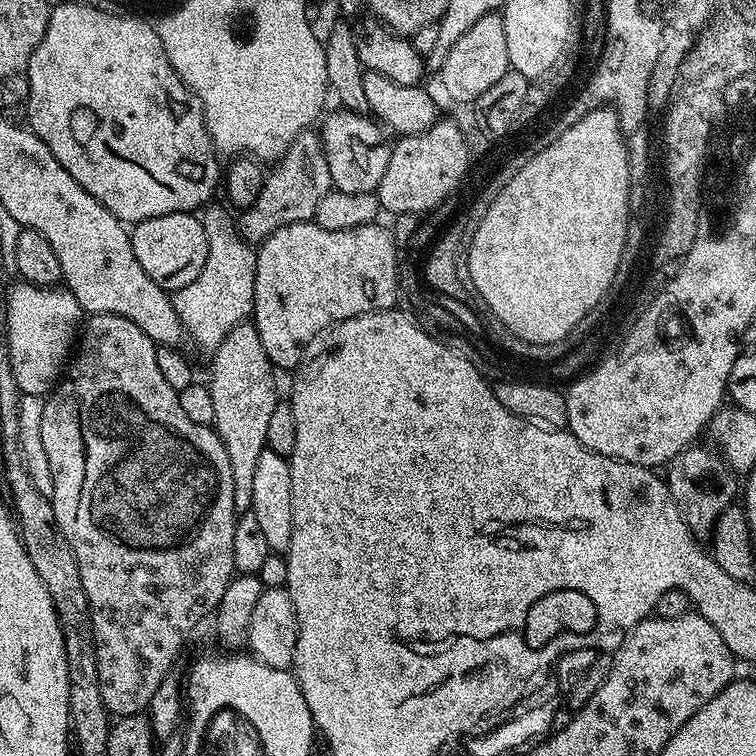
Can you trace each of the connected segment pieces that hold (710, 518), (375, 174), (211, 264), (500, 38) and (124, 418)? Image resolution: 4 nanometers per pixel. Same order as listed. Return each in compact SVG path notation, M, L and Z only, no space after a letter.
M689 446L667 465L666 483L686 526L697 538L708 538L722 510L733 507L738 496L738 476L715 447Z
M329 111L323 117L324 125L322 120L318 128L320 141L324 143L326 166L330 166L332 187L346 194L375 192L382 182L382 174L386 174L386 162L390 162L392 153L392 144L384 137L385 129L363 113L335 111Z
M205 207L202 212L208 234L206 266L190 286L182 286L171 293L172 305L187 339L205 348L208 354L216 351L222 338L226 338L234 326L245 323L252 316L257 253L257 249L241 236L234 216L231 216L233 213L227 207L212 207Z
M494 11L478 18L478 22L474 22L474 26L470 26L470 30L466 30L466 34L462 34L454 46L450 46L443 60L439 61L438 68L440 84L450 99L471 105L479 96L486 94L486 90L490 90L490 86L494 86L494 82L498 82L498 78L510 70L503 15Z
M114 314L89 315L83 321L74 355L66 368L66 375L44 400L42 410L42 447L46 450L46 458L50 461L50 474L54 478L50 497L54 505L54 518L58 518L58 530L62 530L66 542L70 542L70 550L74 550L74 558L78 558L78 574L82 578L82 587L86 590L92 615L102 702L106 710L116 718L138 716L147 709L150 698L154 698L154 690L158 690L162 678L166 678L173 671L172 663L175 662L176 655L183 650L188 635L199 626L203 616L211 617L215 613L218 602L222 602L226 586L236 572L236 487L234 474L230 474L230 458L226 454L226 446L220 441L220 435L216 433L215 427L198 426L198 422L190 422L190 418L186 418L182 406L178 406L179 392L171 388L166 378L162 378L162 370L158 370L157 347L150 337L142 334L142 330L138 330L138 326L134 326L134 322L130 322L130 318Z

